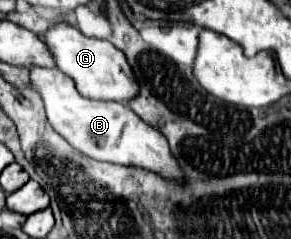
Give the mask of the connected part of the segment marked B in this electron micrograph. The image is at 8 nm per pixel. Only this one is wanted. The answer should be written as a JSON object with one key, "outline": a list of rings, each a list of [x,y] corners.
{"outline":[[[30,67],[30,85],[42,97],[46,117],[56,133],[60,133],[74,149],[96,159],[118,165],[136,165],[148,171],[156,171],[162,177],[178,179],[182,171],[168,149],[168,141],[160,131],[138,119],[126,103],[118,101],[94,101],[82,97],[74,89],[74,81],[56,67]]]}

